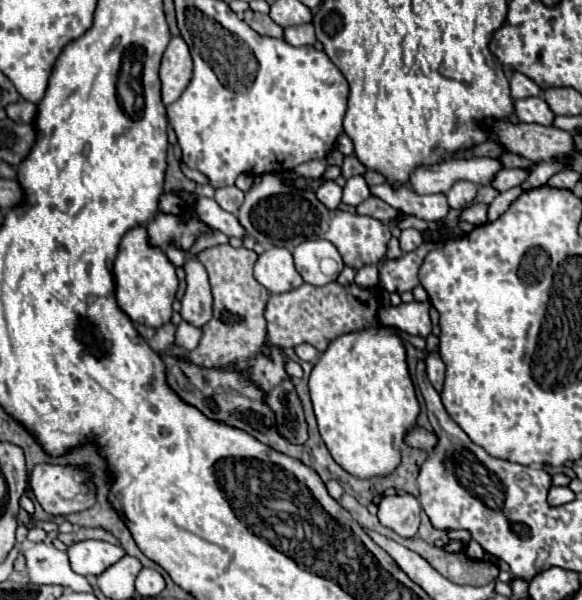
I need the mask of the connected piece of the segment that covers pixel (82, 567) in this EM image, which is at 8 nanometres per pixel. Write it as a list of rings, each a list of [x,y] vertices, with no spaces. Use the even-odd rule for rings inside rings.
[[[81,540],[67,548],[67,556],[71,568],[77,574],[99,576],[105,568],[121,560],[125,556],[125,550],[117,544],[109,544],[101,540]]]

